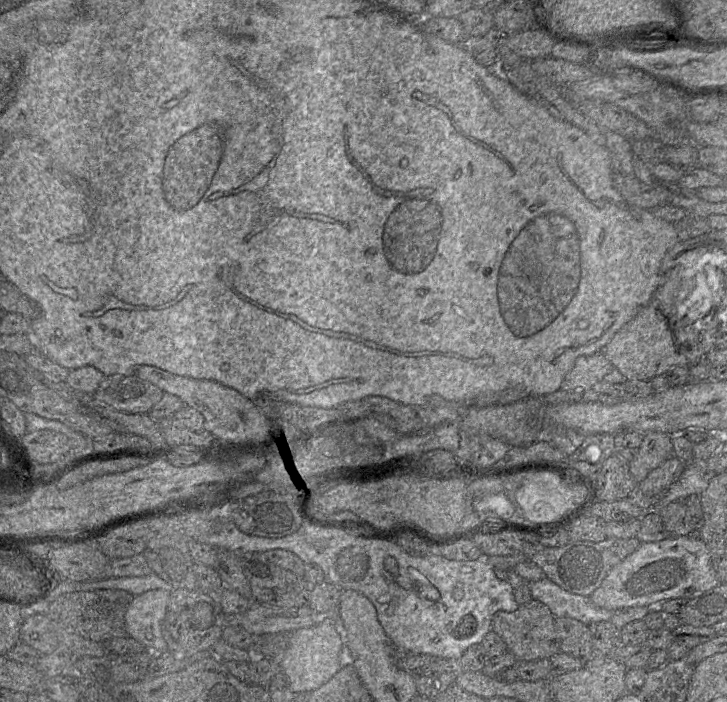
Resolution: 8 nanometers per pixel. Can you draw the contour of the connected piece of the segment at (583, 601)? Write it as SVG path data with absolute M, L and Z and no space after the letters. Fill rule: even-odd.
M546 577L528 583L532 599L545 604L555 618L569 617L591 625L613 616L613 611L596 606L590 597L570 593Z

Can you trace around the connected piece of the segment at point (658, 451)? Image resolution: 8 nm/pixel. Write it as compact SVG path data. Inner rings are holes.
M648 432L629 462L630 472L640 483L653 469L673 455L672 437L661 432Z

